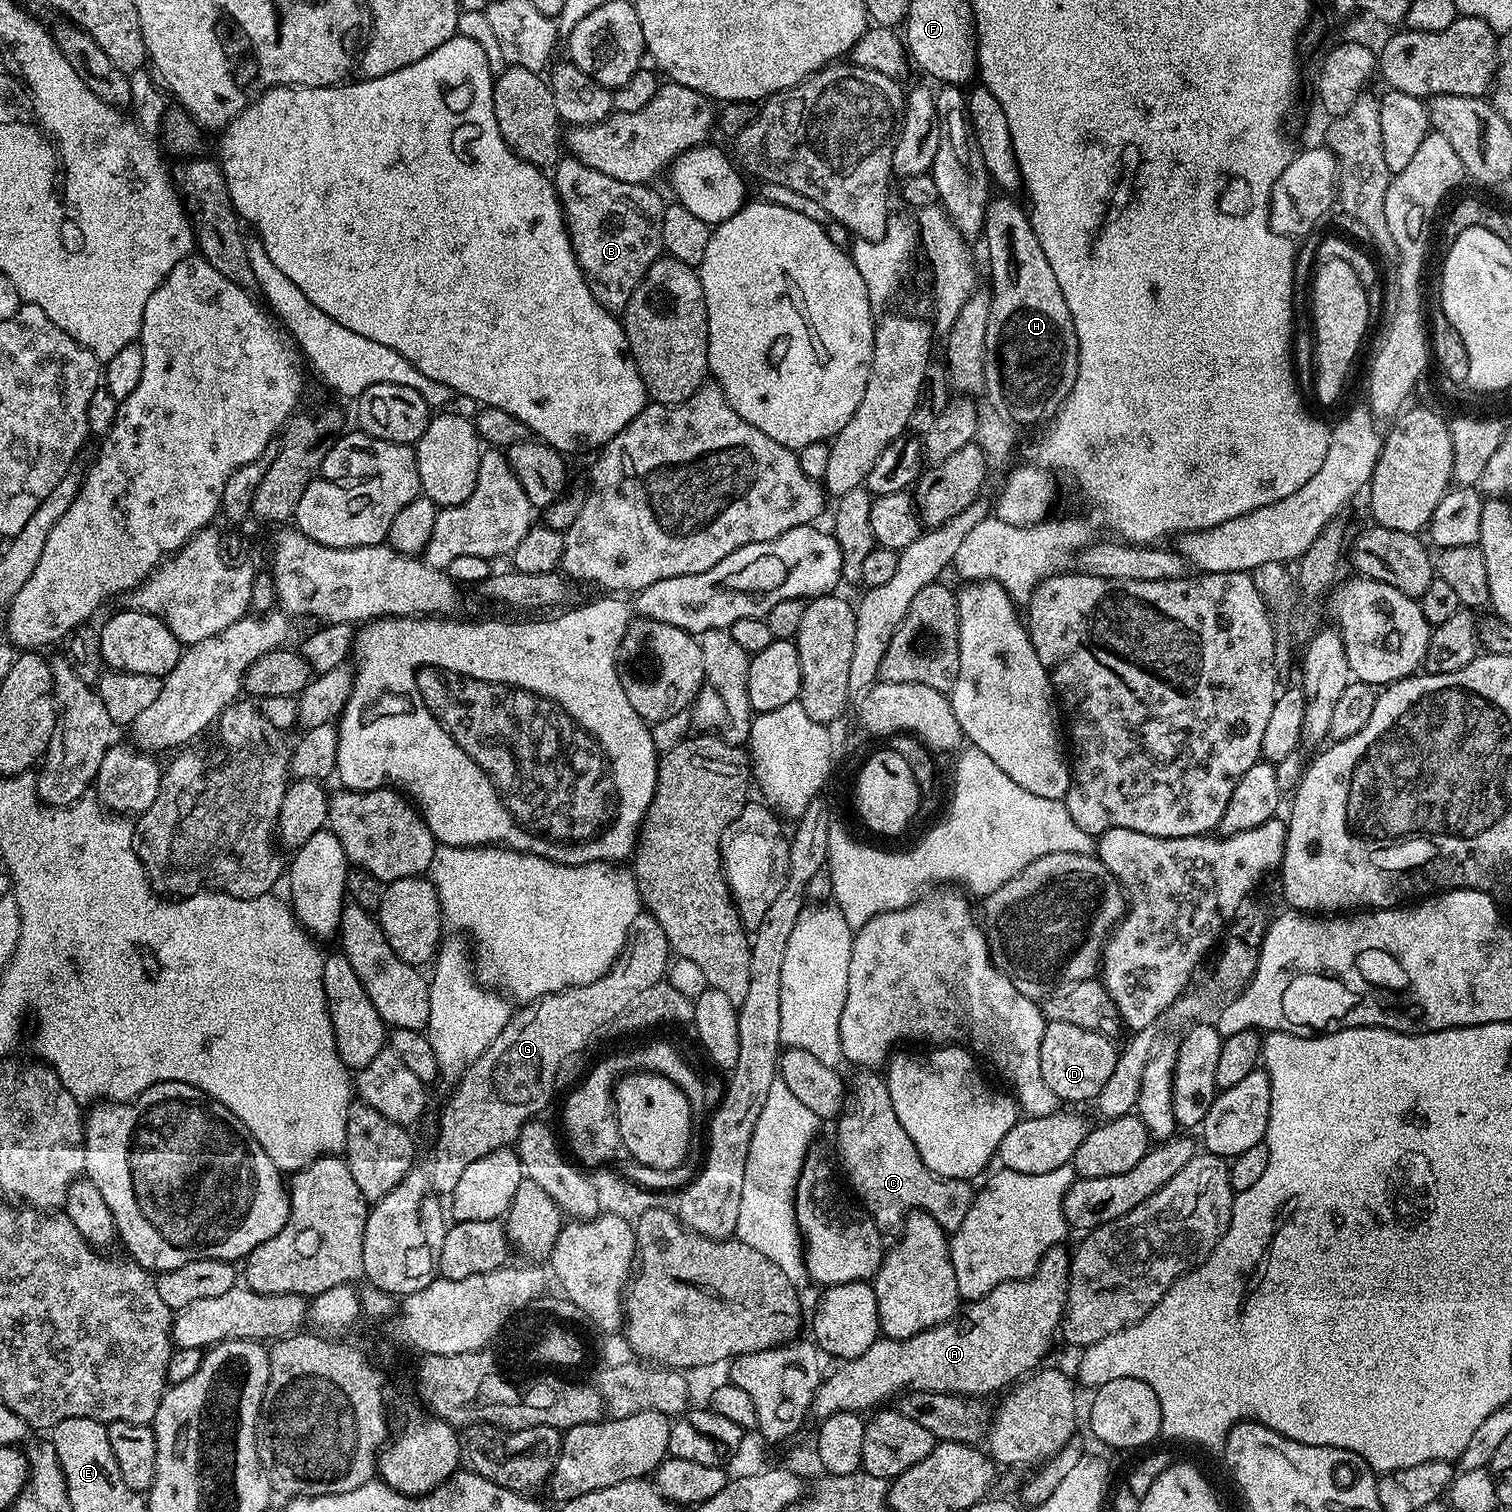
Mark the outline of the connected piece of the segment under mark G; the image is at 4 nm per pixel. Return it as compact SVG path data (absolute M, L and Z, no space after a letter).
M641 914L634 918L634 922L628 931L628 937L624 943L624 949L620 951L620 957L612 963L612 969L602 978L598 978L589 984L583 984L577 988L565 988L562 992L552 992L549 996L539 996L537 1000L525 1003L521 1012L517 1011L512 1019L508 1021L508 1025L502 1030L502 1034L498 1034L498 1038L494 1038L494 1042L490 1042L490 1046L473 1064L468 1067L464 1075L455 1081L452 1097L448 1100L448 1105L440 1112L440 1133L436 1136L436 1145L432 1148L432 1165L427 1165L426 1171L428 1177L432 1180L433 1189L440 1194L451 1194L454 1186L458 1186L458 1177L462 1175L462 1170L466 1170L466 1166L470 1166L472 1162L478 1162L478 1158L482 1158L486 1154L490 1154L499 1148L507 1148L520 1135L521 1128L528 1123L529 1120L539 1117L540 1111L547 1106L552 1100L552 1091L556 1088L556 1079L560 1076L560 1067L567 1062L571 1056L576 1056L588 1043L592 1040L592 1035L596 1031L603 1029L618 1014L622 1014L626 1009L631 1008L644 993L653 988L654 985L661 983L665 979L666 973L670 968L670 949L668 947L668 939L662 930L662 926L650 914Z

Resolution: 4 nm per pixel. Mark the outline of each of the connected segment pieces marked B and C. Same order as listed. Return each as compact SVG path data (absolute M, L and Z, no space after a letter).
M575 158L561 159L560 163L555 165L554 183L556 193L560 196L560 205L564 207L564 225L568 227L572 249L594 298L608 312L623 313L626 302L630 302L630 294L634 294L646 270L650 270L650 266L660 259L664 252L662 214L666 200L655 192L655 187L618 182L618 178L610 178L610 174L602 174L602 170L594 170Z
M874 1070L853 1073L846 1103L834 1127L840 1164L856 1191L855 1199L881 1230L899 1229L905 1216L914 1211L930 1214L945 1230L959 1228L972 1205L973 1185L967 1180L943 1180L933 1174L922 1162L918 1146L910 1142L910 1134L902 1130L898 1114L894 1114L885 1077Z

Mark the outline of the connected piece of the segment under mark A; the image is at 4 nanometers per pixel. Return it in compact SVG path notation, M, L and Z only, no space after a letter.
M1060 1246L1049 1248L1036 1267L1036 1273L1024 1280L1007 1280L994 1286L994 1290L987 1292L982 1299L971 1301L967 1305L968 1309L965 1307L951 1322L939 1324L905 1340L878 1338L870 1350L866 1350L866 1354L858 1354L858 1358L843 1361L836 1366L840 1368L821 1379L816 1396L812 1399L811 1415L821 1421L839 1412L864 1414L867 1408L879 1409L883 1405L880 1403L891 1396L896 1398L909 1392L950 1392L957 1396L984 1398L987 1392L999 1393L1015 1385L1041 1363L1039 1360L1047 1354L1052 1344L1052 1335L1055 1332L1057 1335L1066 1315L1070 1256L1062 1249Z

